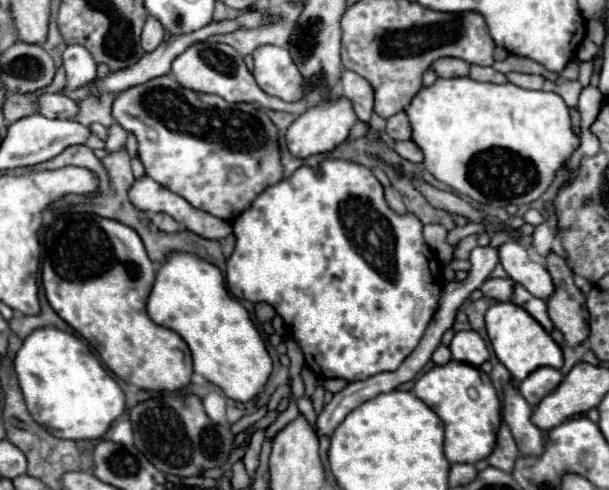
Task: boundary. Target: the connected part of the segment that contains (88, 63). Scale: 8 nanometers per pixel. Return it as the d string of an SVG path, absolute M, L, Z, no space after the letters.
M69 45L63 51L63 69L67 75L67 89L79 89L91 83L97 75L97 65L91 53L81 45Z

